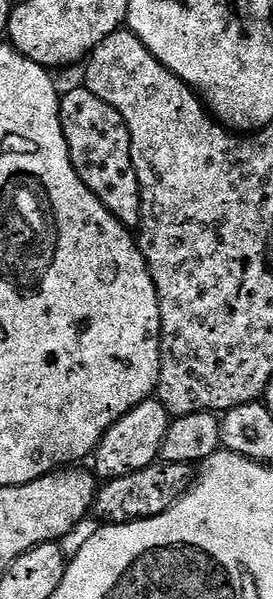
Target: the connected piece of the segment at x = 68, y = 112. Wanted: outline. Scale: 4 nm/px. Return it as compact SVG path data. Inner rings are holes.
M86 87L79 88L65 92L60 98L62 131L66 135L66 147L70 151L74 171L78 171L82 183L86 183L86 187L98 195L100 202L126 228L139 230L140 184L132 162L130 131L122 115L118 115L110 103L98 99L98 95Z

